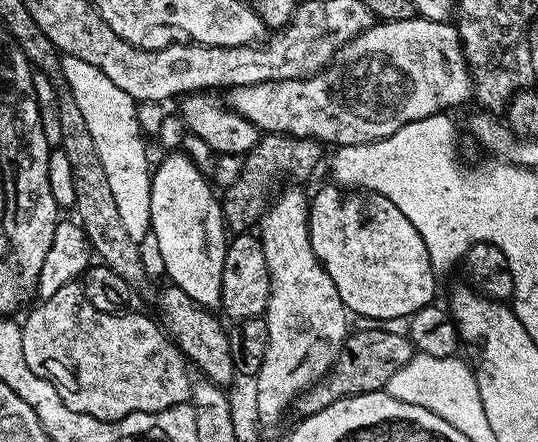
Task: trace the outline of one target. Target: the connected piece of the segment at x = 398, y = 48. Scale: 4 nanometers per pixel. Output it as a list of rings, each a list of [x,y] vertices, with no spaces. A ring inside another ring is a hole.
[[[416,17],[414,19],[406,19],[405,21],[393,21],[392,23],[373,22],[371,27],[353,37],[343,47],[340,47],[334,59],[315,75],[306,76],[304,79],[267,80],[264,83],[247,84],[244,87],[232,87],[230,88],[229,95],[231,95],[231,99],[229,98],[231,110],[236,111],[238,115],[249,120],[254,127],[259,128],[260,132],[272,135],[296,135],[302,139],[318,139],[324,145],[335,143],[334,146],[340,148],[348,147],[349,145],[372,143],[373,141],[384,139],[393,133],[397,133],[397,129],[401,129],[413,121],[421,121],[430,115],[450,112],[452,110],[450,107],[459,107],[466,99],[470,100],[472,98],[473,88],[471,85],[471,69],[463,57],[463,47],[459,43],[458,26],[451,21],[442,23],[441,21]]]

